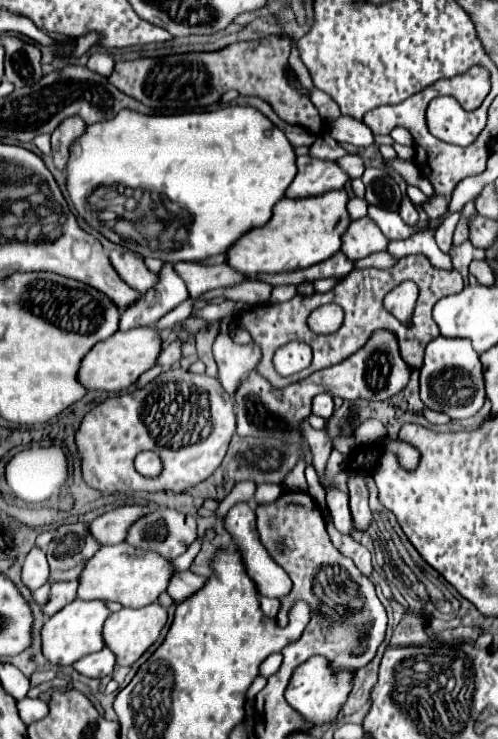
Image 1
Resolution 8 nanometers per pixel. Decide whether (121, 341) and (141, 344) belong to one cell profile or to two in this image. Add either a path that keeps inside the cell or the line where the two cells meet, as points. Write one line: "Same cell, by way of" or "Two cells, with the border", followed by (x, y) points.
Same cell, by way of (132, 340)

